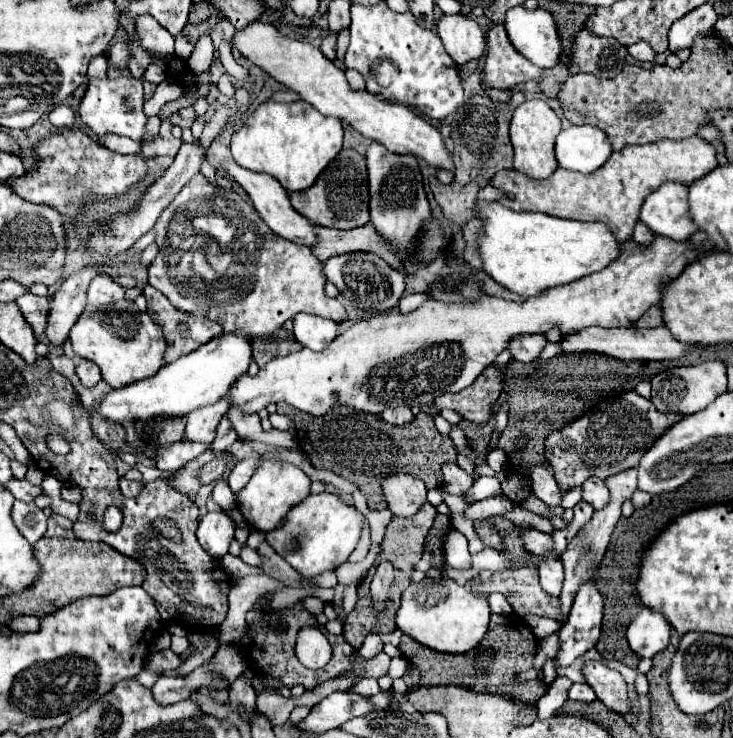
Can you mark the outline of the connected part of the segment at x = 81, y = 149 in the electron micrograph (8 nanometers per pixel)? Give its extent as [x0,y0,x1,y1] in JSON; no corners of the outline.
[8,129,146,217]

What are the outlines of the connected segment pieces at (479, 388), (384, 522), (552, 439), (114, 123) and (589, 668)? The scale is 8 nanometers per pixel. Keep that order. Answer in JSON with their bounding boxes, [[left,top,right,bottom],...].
[[434,367,502,423],[366,508,393,545],[546,391,684,491],[80,75,146,143],[584,661,632,715]]

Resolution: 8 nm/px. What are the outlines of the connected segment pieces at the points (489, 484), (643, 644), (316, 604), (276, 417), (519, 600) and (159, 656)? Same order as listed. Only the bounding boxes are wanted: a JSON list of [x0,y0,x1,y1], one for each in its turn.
[[466,475,502,501],[626,607,670,657],[302,596,324,615],[270,413,294,433],[484,567,560,619],[146,649,180,673]]

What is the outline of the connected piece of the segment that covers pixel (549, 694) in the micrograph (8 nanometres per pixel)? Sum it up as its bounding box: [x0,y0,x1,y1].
[536,675,572,719]

